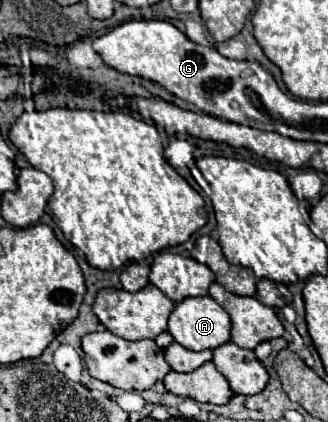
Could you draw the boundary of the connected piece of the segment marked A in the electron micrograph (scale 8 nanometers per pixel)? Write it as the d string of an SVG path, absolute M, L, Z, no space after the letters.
M197 296L197 298L185 298L183 302L175 304L175 310L169 316L169 328L167 332L185 346L187 350L213 350L229 340L231 320L227 318L227 312L211 298L211 296Z

